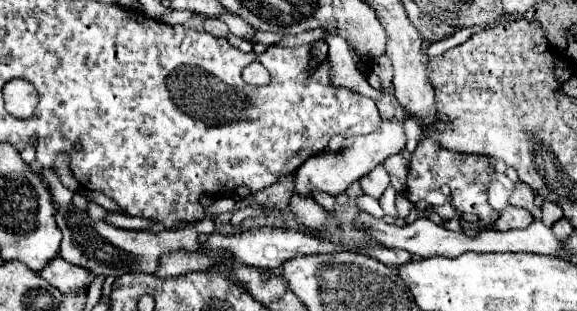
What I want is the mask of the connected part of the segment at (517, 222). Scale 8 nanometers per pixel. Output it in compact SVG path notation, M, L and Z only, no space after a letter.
M511 206L507 208L497 222L493 222L493 226L481 226L481 230L513 230L513 228L527 228L529 224L533 222L533 216L523 210L523 208L517 208L517 206Z

